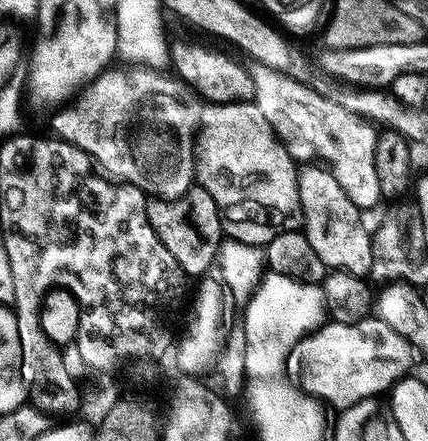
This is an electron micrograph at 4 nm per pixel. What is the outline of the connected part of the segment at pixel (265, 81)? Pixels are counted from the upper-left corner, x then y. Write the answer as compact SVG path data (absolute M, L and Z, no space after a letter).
M254 63L249 66L249 70L254 79L254 95L260 112L263 113L264 119L268 119L268 123L272 123L276 135L286 144L286 149L295 162L310 163L317 159L319 162L325 163L330 173L336 175L336 183L340 183L340 187L344 187L348 199L352 199L352 203L356 203L358 209L369 211L377 201L383 200L380 179L376 179L378 133L371 122L364 120L363 117L357 117L350 111L344 111L344 107L320 96L315 89L310 88L309 84L293 81L283 73L276 72L275 69Z

